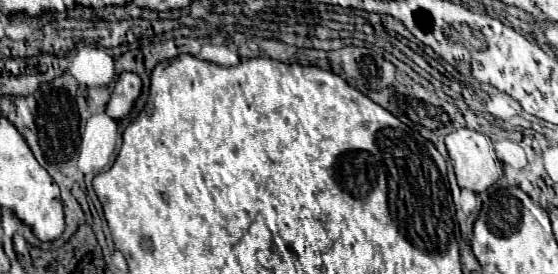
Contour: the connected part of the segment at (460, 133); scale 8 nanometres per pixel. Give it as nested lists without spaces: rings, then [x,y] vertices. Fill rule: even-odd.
[[[461,128],[445,138],[451,164],[461,188],[473,192],[485,192],[503,174],[503,164],[497,160],[491,138]]]

